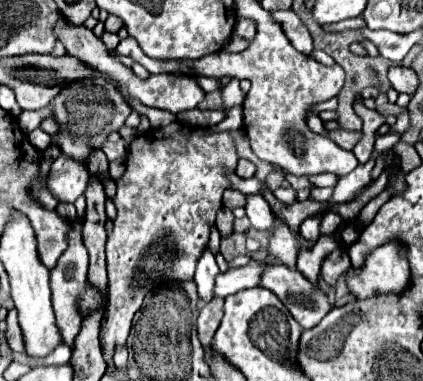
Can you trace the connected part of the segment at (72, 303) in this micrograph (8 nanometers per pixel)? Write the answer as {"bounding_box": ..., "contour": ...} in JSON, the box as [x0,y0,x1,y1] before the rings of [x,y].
{"bounding_box":[50,222,88,348],"contour":[[[74,222],[72,230],[68,234],[68,250],[62,254],[62,258],[58,260],[58,266],[50,272],[50,288],[52,288],[52,308],[56,314],[56,324],[60,328],[60,334],[64,338],[64,344],[68,344],[68,348],[74,348],[74,340],[80,332],[80,312],[78,312],[78,294],[82,292],[84,284],[86,284],[86,274],[88,274],[88,252],[82,244],[82,224]]]}

